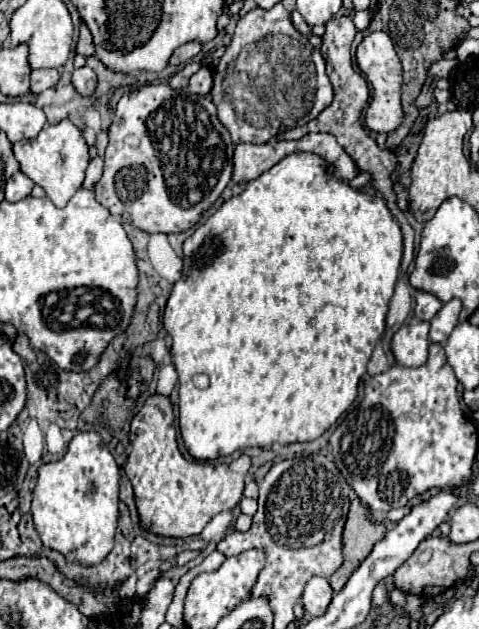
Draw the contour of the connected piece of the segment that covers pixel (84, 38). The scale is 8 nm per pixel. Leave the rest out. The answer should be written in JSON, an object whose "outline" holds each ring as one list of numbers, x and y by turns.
{"outline":[[81,24,81,32,79,32,79,40,77,40,77,54,83,54,83,56,93,56,95,54,93,38,91,38,91,32,85,24]]}

